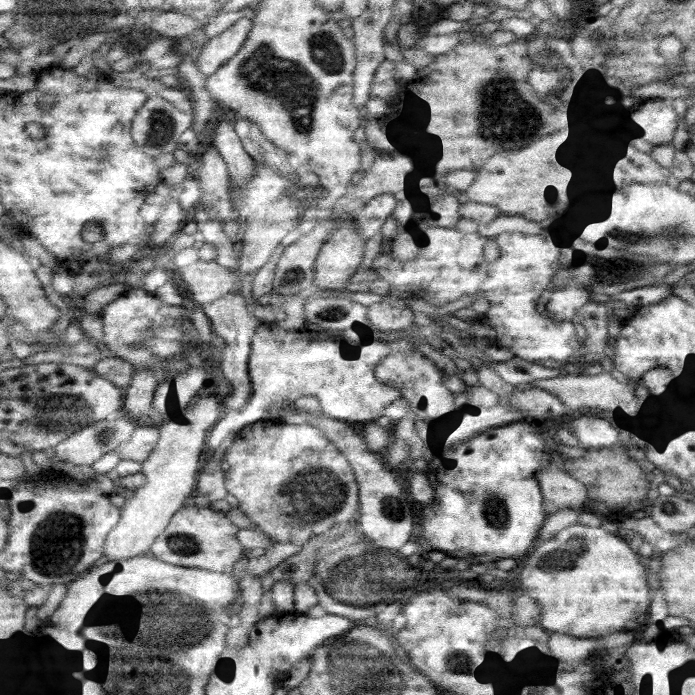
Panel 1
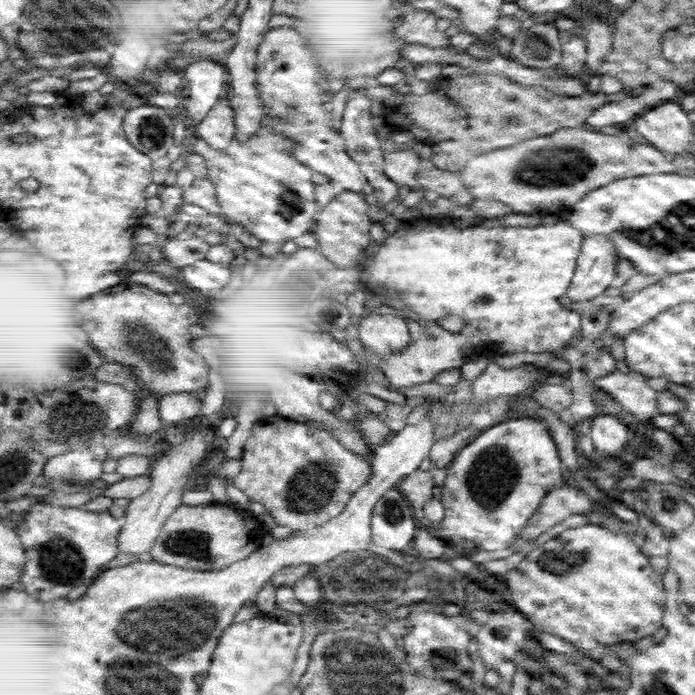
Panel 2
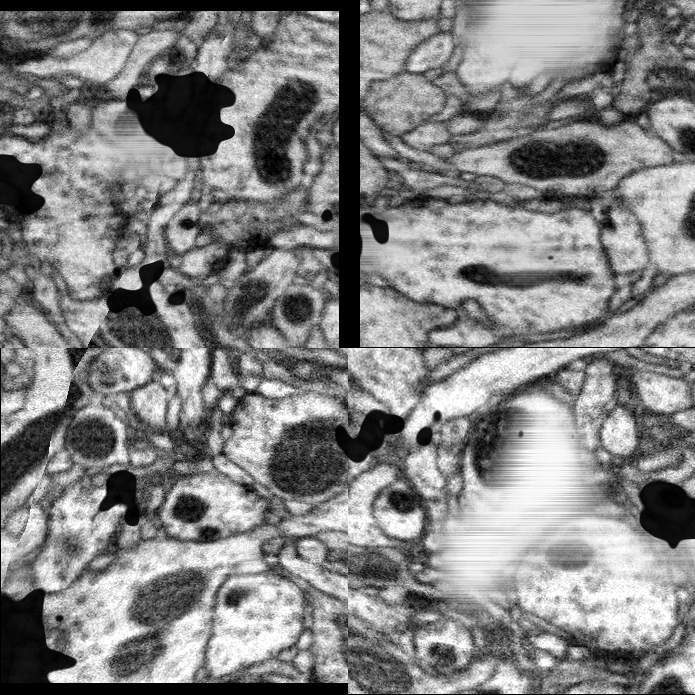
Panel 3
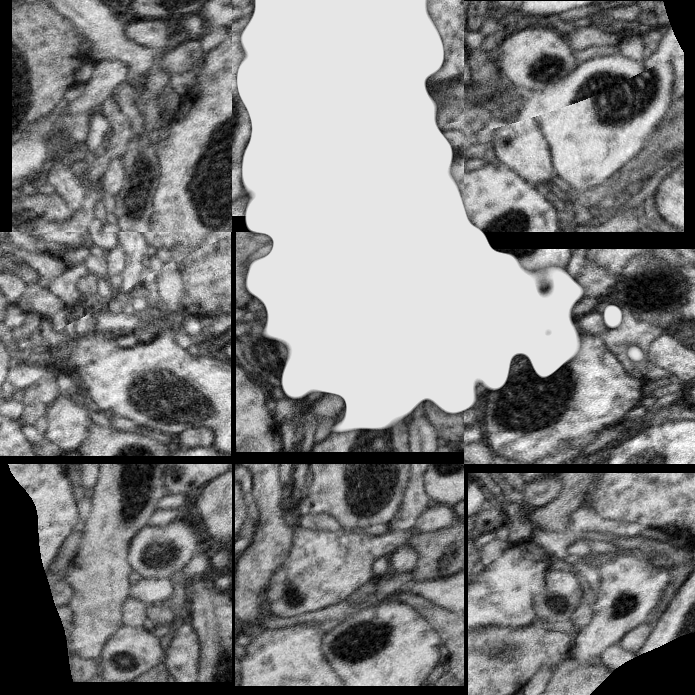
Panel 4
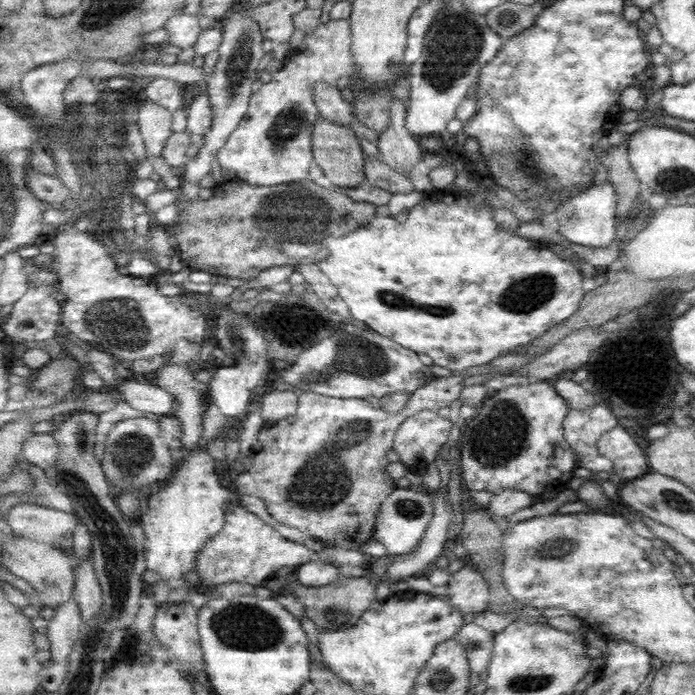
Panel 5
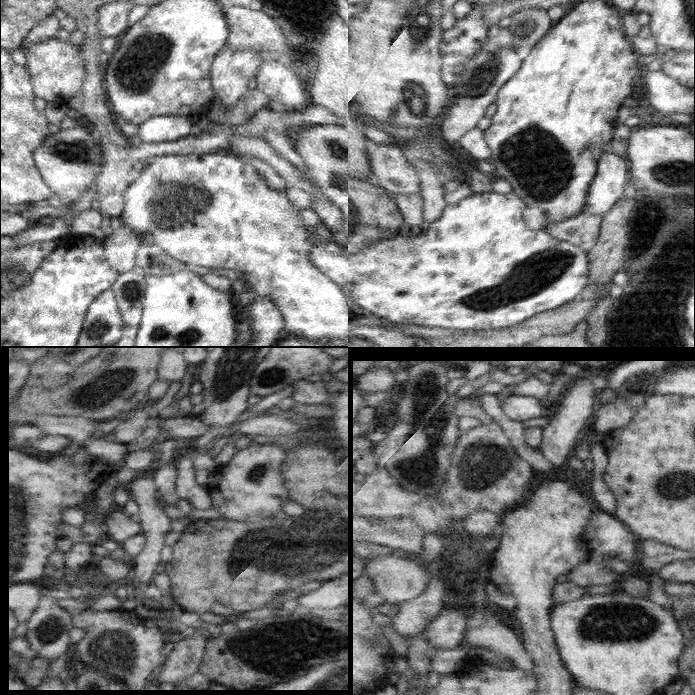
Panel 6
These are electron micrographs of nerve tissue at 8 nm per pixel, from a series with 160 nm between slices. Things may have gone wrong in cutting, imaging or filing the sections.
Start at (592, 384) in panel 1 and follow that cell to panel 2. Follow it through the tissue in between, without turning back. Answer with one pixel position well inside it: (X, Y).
(638, 399)

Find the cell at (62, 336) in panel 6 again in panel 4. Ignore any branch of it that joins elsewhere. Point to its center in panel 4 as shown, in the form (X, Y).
(503, 595)

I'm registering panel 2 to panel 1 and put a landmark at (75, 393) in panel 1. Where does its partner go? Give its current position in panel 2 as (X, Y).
(76, 400)

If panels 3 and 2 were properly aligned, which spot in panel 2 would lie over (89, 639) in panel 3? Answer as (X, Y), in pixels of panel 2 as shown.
(97, 653)

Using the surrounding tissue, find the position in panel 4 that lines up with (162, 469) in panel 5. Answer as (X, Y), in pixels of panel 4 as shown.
(245, 529)

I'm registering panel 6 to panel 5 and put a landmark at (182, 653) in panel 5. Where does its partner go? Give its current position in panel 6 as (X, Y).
(535, 654)

